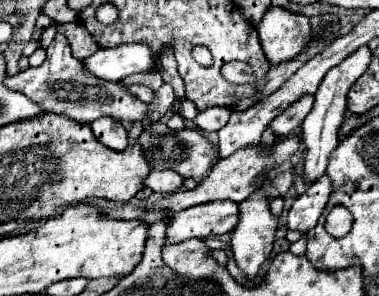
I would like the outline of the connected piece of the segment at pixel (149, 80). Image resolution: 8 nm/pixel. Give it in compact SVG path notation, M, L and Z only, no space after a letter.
M151 70L151 72L147 72L147 74L133 74L133 76L125 78L123 82L125 82L127 86L131 86L131 84L143 84L143 86L149 86L149 88L155 92L155 90L161 88L163 78L161 78L161 74L159 74L157 70Z

